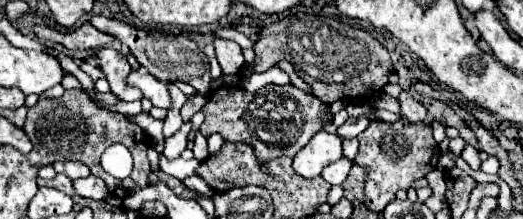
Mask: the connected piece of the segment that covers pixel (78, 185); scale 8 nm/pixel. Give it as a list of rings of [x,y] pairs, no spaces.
[[[96,176],[74,180],[74,190],[76,190],[78,196],[90,198],[90,200],[104,200],[106,194],[108,194],[108,188],[106,188],[104,180],[96,178]]]

